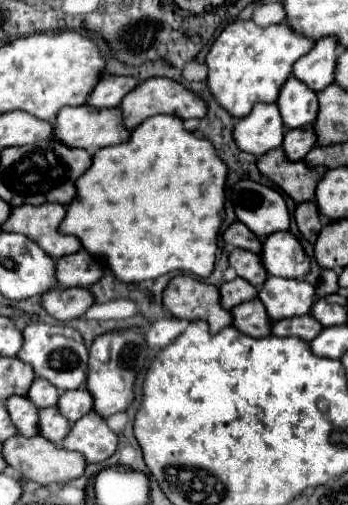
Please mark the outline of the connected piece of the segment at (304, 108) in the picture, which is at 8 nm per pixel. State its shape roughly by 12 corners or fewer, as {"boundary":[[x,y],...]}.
{"boundary":[[289,77],[277,99],[287,129],[317,119],[317,93]]}

